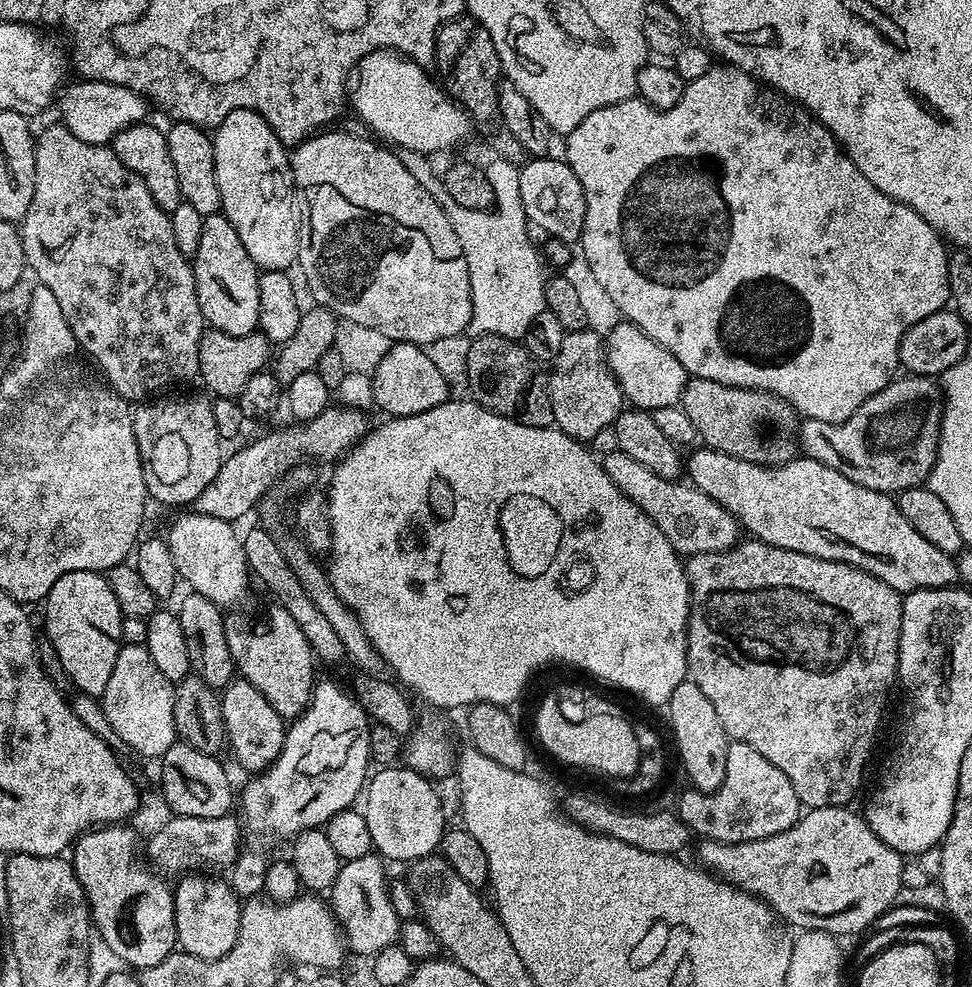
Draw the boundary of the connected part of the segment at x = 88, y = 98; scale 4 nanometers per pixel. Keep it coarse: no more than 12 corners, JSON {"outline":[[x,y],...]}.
{"outline":[[101,80],[69,83],[62,123],[108,146],[149,119],[149,101]]}

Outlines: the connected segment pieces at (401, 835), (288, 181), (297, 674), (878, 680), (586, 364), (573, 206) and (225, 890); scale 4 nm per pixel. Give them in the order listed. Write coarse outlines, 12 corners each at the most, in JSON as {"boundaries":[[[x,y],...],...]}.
{"boundaries":[[[407,766],[371,773],[362,811],[385,861],[439,849],[444,804]],[[245,108],[216,125],[220,212],[265,273],[302,247],[289,149]],[[285,608],[229,611],[237,673],[286,722],[306,710],[318,664]],[[689,556],[688,675],[805,809],[851,805],[901,593]],[[565,332],[547,377],[555,427],[589,442],[625,411],[599,332]],[[567,160],[520,168],[522,206],[545,237],[575,245],[586,198]],[[227,879],[174,888],[176,943],[217,960],[234,946],[241,897]]]}

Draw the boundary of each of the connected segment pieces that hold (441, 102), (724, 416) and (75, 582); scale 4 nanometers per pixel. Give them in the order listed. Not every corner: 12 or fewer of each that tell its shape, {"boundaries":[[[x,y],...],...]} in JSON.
{"boundaries":[[[371,52],[350,108],[397,149],[455,150],[467,112],[407,56]],[[689,379],[679,403],[716,452],[798,456],[798,413],[753,388]],[[62,574],[43,631],[77,693],[103,697],[125,618],[107,575]]]}

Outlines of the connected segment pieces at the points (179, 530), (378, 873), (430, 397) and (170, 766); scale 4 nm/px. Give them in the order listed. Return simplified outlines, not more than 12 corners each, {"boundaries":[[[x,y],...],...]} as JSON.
{"boundaries":[[[193,511],[166,533],[177,577],[221,609],[243,605],[241,533]],[[385,861],[341,863],[330,907],[349,949],[375,956],[401,939]],[[393,343],[370,375],[392,418],[450,399],[419,344]],[[174,743],[160,768],[169,813],[209,820],[233,811],[216,756]]]}

